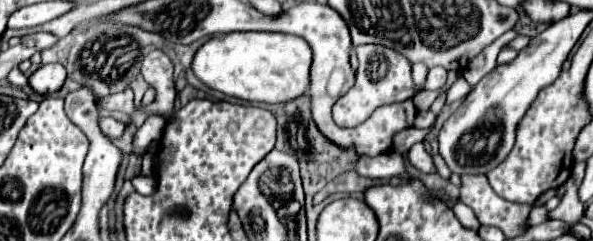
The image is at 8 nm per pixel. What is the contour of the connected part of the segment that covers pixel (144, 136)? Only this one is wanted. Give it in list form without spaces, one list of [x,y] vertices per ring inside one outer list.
[[[150,116],[144,126],[134,136],[134,148],[146,148],[152,140],[158,140],[164,132],[164,118],[162,116]]]

